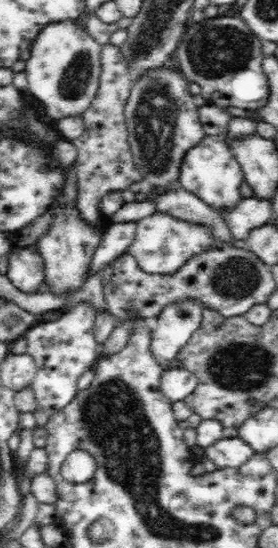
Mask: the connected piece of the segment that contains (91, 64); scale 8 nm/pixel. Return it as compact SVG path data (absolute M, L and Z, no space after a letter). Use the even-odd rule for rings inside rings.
M51 21L44 24L37 32L33 45L25 56L28 92L36 100L44 115L47 115L52 122L61 121L63 117L82 117L83 113L89 109L99 89L101 49L101 44L91 37L89 32L81 29L75 21Z

